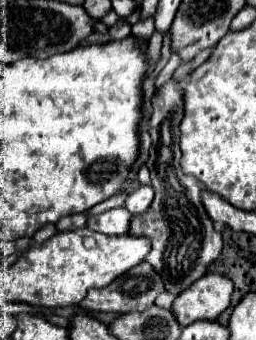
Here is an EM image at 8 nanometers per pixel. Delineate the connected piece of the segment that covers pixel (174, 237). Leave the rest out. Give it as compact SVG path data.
M176 79L166 81L152 97L152 115L148 121L148 133L152 135L152 147L148 157L148 169L152 177L152 187L156 199L152 207L132 219L130 233L144 235L152 239L152 251L148 253L148 263L160 271L166 291L178 295L190 287L196 279L206 273L206 265L212 263L222 251L222 235L214 229L202 205L202 185L196 177L184 175L180 171L180 121L184 115L184 93Z

